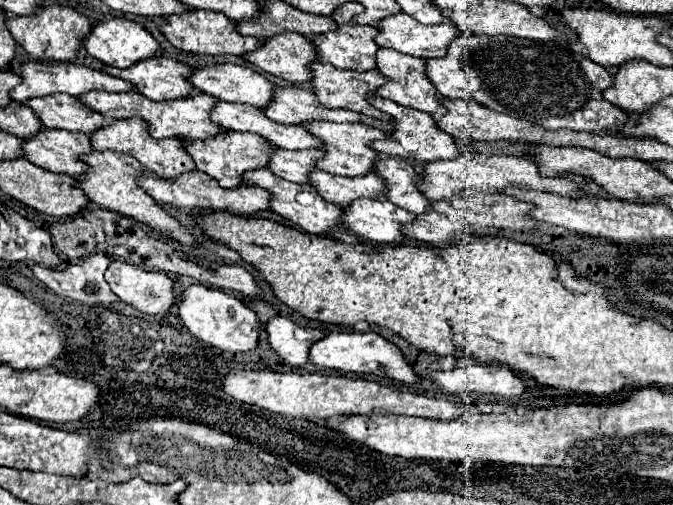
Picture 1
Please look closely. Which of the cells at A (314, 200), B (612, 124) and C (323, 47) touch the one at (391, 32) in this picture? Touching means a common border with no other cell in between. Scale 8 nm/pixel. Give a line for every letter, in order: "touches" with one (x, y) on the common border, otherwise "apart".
A: apart
B: touches (446, 50)
C: touches (376, 36)

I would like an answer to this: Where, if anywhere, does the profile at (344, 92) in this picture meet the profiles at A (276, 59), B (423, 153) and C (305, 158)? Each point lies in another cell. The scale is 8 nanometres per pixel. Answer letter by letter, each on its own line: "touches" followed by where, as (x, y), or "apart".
A: touches (312, 70)
B: touches (378, 108)
C: apart

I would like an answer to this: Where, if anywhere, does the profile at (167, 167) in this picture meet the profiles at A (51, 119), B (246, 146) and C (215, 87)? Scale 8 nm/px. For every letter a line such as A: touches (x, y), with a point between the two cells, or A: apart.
A: touches (99, 129)
B: touches (190, 156)
C: apart

